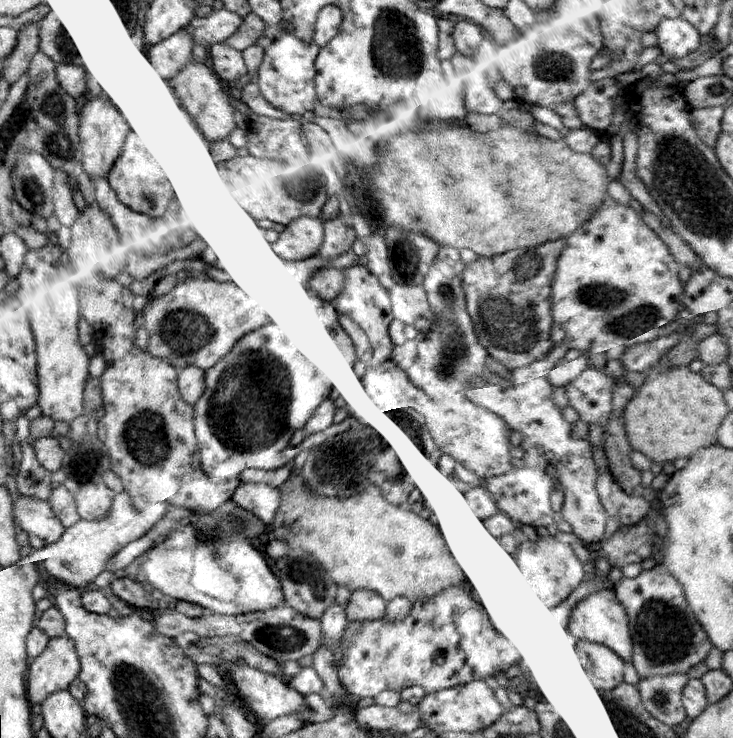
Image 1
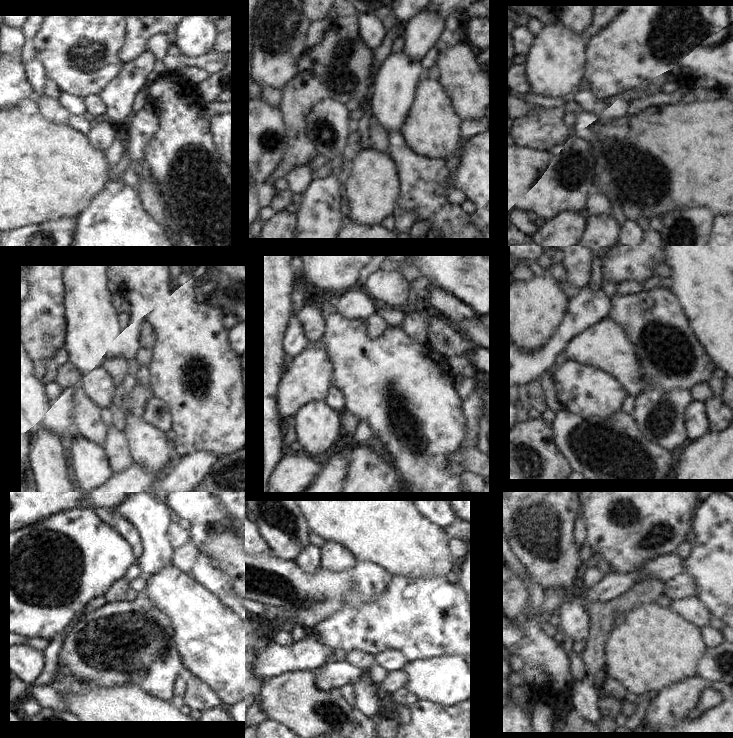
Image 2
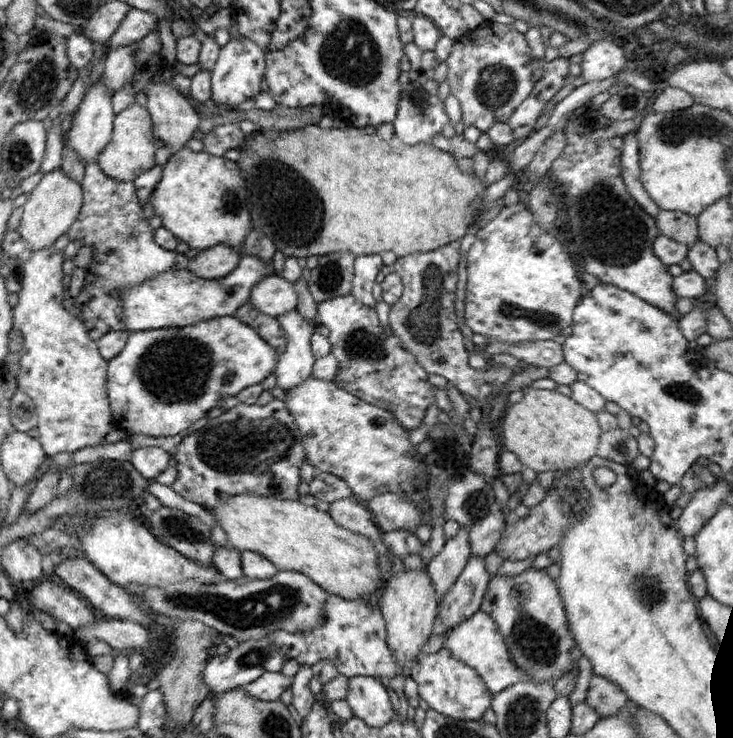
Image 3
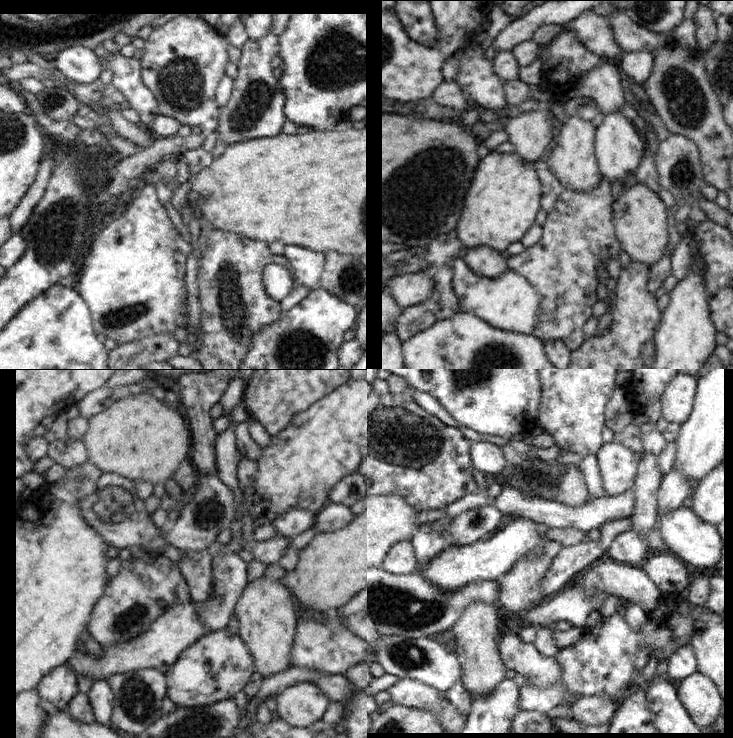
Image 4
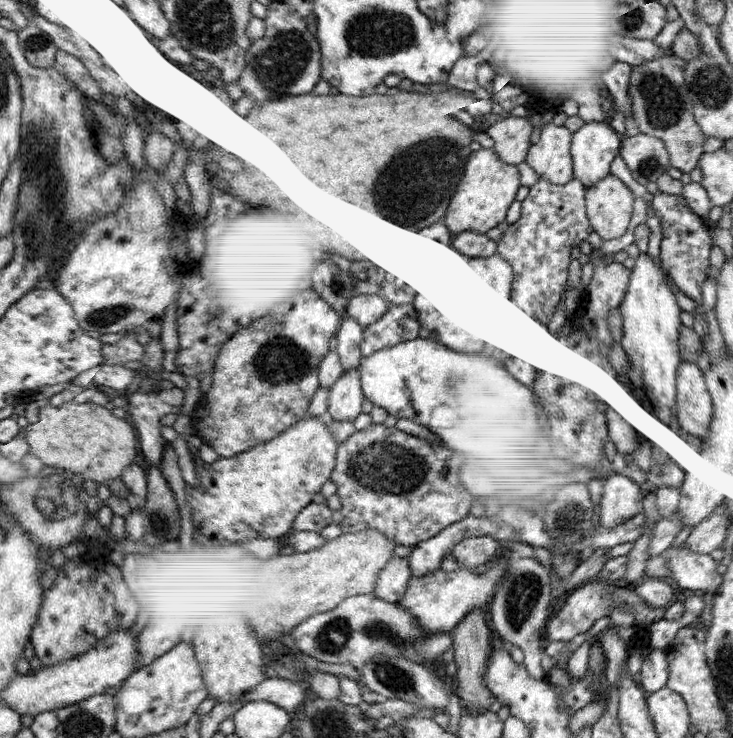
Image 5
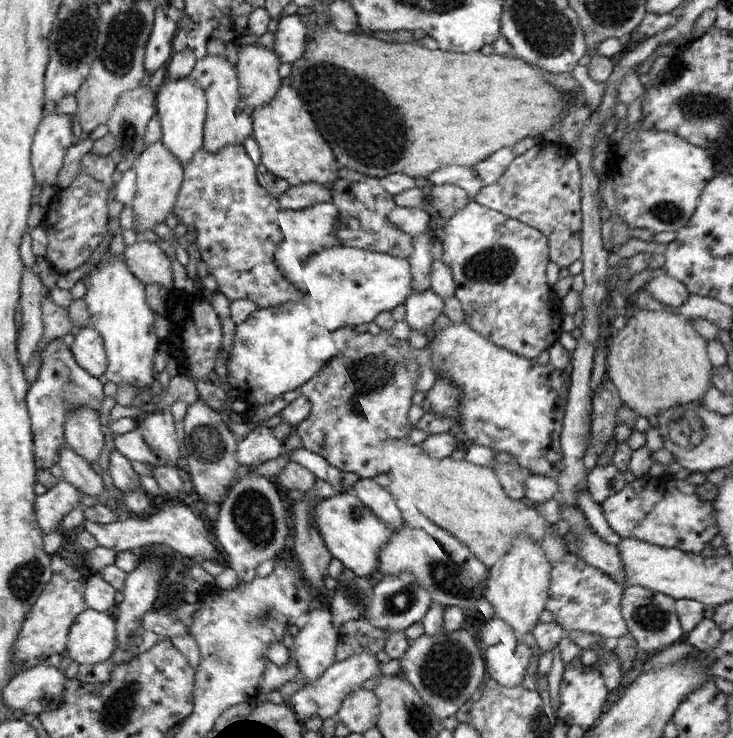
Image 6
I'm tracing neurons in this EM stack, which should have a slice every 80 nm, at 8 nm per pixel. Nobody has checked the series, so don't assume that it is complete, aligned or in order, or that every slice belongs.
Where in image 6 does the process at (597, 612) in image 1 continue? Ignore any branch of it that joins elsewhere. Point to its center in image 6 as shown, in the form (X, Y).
(696, 581)

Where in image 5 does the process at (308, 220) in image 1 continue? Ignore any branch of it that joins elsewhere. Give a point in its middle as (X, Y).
(475, 245)

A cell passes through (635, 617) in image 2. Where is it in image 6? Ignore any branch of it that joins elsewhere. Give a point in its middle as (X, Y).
(656, 358)

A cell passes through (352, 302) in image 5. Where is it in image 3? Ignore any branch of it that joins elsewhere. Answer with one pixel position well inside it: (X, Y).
(275, 296)

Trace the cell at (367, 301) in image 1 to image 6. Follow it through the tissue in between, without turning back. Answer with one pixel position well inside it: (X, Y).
(424, 308)

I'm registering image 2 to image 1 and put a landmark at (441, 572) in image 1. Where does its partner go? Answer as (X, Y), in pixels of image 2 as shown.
(417, 548)

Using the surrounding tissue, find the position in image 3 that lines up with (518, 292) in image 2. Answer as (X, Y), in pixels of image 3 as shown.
(396, 576)

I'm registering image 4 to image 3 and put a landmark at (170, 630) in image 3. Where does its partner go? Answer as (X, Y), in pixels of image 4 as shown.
(496, 620)

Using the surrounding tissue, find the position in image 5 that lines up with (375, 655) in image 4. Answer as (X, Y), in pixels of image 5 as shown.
(372, 682)

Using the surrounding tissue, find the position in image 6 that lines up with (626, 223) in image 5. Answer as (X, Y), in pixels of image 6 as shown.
(137, 196)

